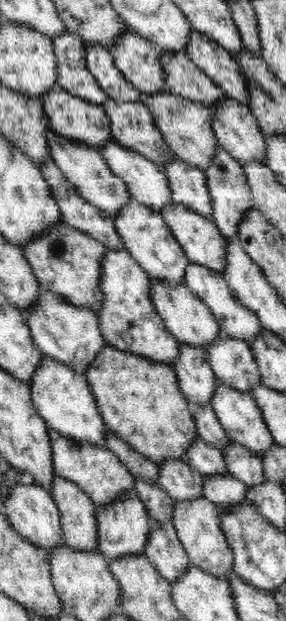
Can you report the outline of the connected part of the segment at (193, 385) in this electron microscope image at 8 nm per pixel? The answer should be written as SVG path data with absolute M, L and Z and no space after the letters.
M178 341L178 346L179 357L172 369L176 372L180 391L187 398L190 411L195 414L198 407L211 405L220 381L216 380L214 370L208 362L206 348L194 347L181 341Z

